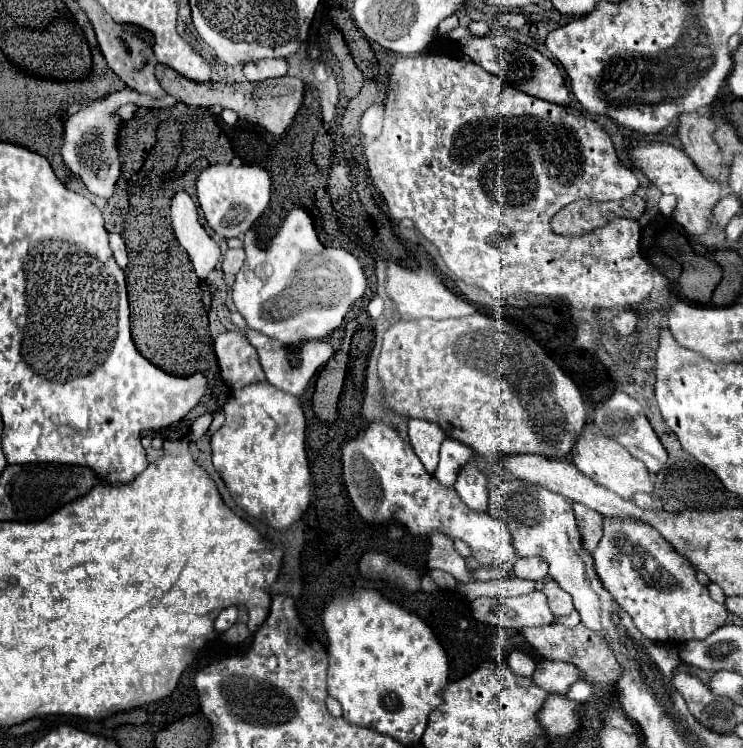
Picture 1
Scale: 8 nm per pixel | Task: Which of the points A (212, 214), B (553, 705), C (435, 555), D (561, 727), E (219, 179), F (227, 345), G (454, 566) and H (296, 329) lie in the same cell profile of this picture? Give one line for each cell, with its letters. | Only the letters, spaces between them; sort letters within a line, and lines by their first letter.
A E
B D
C G
F
H

